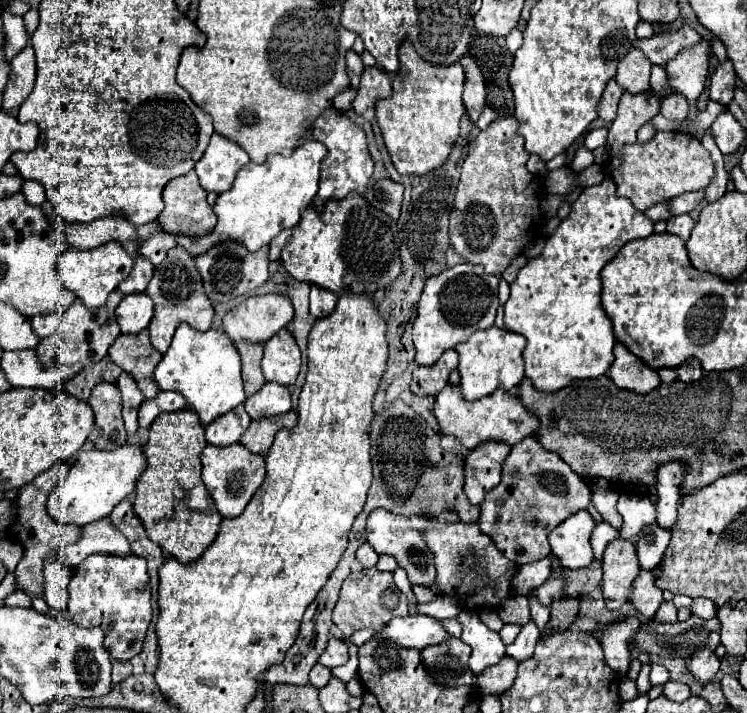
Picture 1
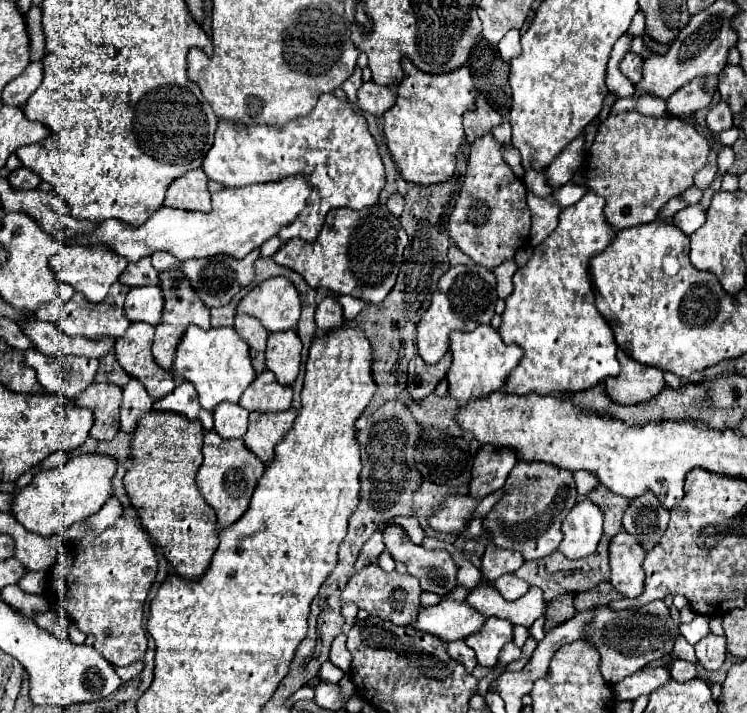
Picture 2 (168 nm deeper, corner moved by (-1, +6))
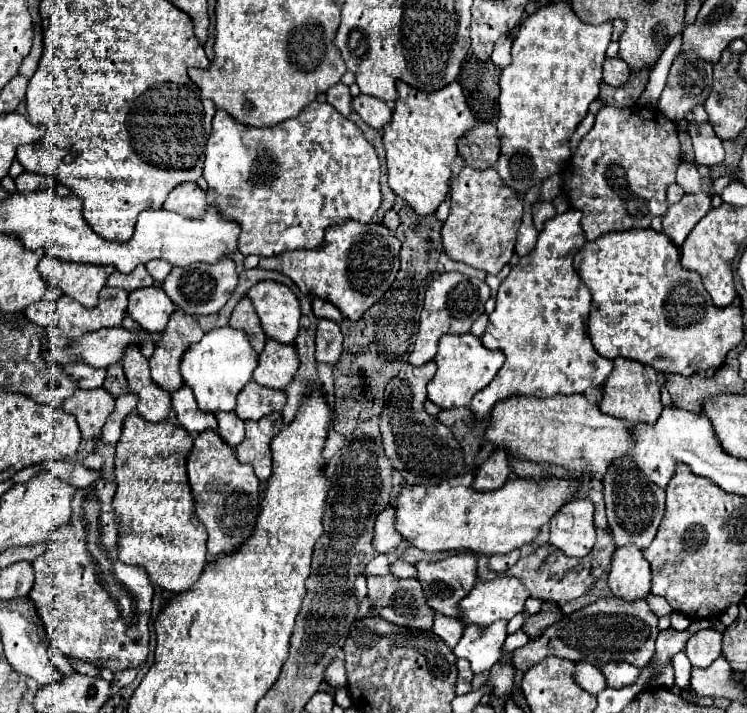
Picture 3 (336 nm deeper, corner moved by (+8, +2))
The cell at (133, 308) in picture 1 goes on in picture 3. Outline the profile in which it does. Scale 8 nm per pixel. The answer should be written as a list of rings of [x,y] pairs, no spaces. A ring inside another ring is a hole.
[[[160,287],[136,289],[128,299],[128,315],[142,327],[152,329],[152,333],[162,333],[174,313],[174,305]]]

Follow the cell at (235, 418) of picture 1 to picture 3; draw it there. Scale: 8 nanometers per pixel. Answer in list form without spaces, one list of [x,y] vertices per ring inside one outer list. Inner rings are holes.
[[[216,413],[218,419],[218,433],[230,445],[236,447],[244,439],[244,421],[236,417],[236,413]]]

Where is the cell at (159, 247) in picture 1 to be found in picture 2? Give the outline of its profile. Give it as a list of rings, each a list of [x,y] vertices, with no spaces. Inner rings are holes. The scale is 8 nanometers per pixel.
[[[157,251],[151,255],[151,259],[153,259],[153,267],[157,271],[165,271],[165,269],[171,269],[173,265],[179,265],[179,261],[167,251]]]

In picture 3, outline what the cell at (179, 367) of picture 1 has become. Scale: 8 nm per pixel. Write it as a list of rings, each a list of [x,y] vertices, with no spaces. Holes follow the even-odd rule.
[[[220,327],[208,331],[200,343],[192,345],[182,357],[182,379],[194,391],[194,397],[204,411],[234,411],[236,397],[246,383],[252,381],[252,373],[258,365],[258,355],[252,349],[244,331],[234,327]]]

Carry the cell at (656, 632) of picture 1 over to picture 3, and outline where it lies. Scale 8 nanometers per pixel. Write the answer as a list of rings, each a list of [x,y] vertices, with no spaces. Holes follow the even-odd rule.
[[[618,597],[600,599],[584,609],[574,611],[570,617],[562,617],[556,625],[548,627],[538,639],[528,641],[528,645],[516,649],[512,663],[518,671],[526,671],[530,665],[536,665],[550,653],[560,659],[570,661],[588,661],[594,667],[600,667],[608,661],[632,661],[636,667],[644,667],[654,655],[654,643],[658,637],[658,617],[650,611],[644,599],[636,603],[620,601]]]

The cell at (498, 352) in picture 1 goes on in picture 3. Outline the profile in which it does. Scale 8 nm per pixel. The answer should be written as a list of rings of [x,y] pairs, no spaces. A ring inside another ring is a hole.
[[[466,333],[466,335],[444,335],[438,343],[438,353],[434,361],[438,365],[438,371],[434,379],[428,383],[428,399],[442,409],[452,409],[470,405],[470,399],[496,377],[498,369],[504,363],[504,355],[500,351],[484,349],[480,345],[480,337]]]

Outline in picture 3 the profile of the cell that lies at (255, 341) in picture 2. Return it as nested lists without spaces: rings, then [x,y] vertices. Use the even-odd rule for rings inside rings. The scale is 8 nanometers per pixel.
[[[242,297],[238,301],[238,305],[234,307],[232,315],[230,315],[230,327],[236,327],[236,329],[242,329],[248,339],[250,339],[250,345],[254,347],[256,353],[260,353],[264,349],[264,343],[266,343],[266,335],[262,331],[262,325],[260,325],[260,319],[254,311],[254,305],[248,297]]]

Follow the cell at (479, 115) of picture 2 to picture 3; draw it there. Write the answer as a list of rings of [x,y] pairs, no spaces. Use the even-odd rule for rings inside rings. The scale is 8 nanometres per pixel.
[[[478,123],[474,131],[468,131],[462,141],[458,153],[464,163],[474,169],[488,169],[498,161],[500,155],[500,139],[496,137],[496,127],[490,123]]]

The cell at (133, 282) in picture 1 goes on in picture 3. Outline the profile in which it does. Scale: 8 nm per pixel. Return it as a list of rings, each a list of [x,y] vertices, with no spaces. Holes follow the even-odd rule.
[[[138,265],[128,275],[124,275],[120,271],[114,271],[112,277],[108,277],[110,287],[120,287],[120,289],[126,289],[128,293],[136,291],[136,289],[142,289],[142,287],[152,287],[152,283],[154,283],[154,279],[150,277],[150,273],[146,271],[144,265]]]

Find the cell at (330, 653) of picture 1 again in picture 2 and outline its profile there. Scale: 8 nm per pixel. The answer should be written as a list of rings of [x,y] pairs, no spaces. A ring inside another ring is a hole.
[[[345,635],[335,637],[335,641],[331,645],[331,651],[329,651],[329,661],[333,665],[337,665],[339,669],[349,671],[349,667],[351,667],[351,653],[345,647]]]

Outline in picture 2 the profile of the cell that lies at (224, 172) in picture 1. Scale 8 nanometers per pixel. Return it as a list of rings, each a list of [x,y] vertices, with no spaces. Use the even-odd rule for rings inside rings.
[[[321,95],[309,115],[295,119],[283,131],[267,125],[247,127],[221,119],[213,147],[205,155],[201,169],[207,179],[227,187],[277,181],[279,177],[305,171],[313,185],[313,193],[309,195],[301,217],[277,235],[283,243],[293,237],[313,241],[325,223],[327,211],[333,207],[363,209],[375,205],[385,185],[383,163],[377,145],[367,131],[365,117],[355,113],[347,101],[341,101],[335,95]]]

